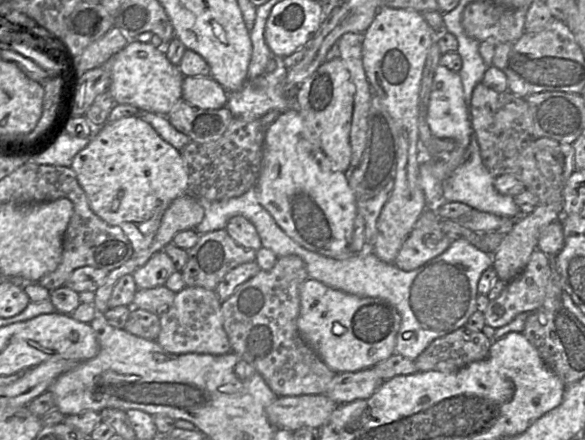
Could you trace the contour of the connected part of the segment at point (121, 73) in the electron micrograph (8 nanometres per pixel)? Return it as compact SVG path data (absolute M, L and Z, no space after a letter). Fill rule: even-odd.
M131 41L109 60L111 84L108 88L117 104L133 105L143 111L167 116L182 99L184 76L169 62L162 50L149 43Z

